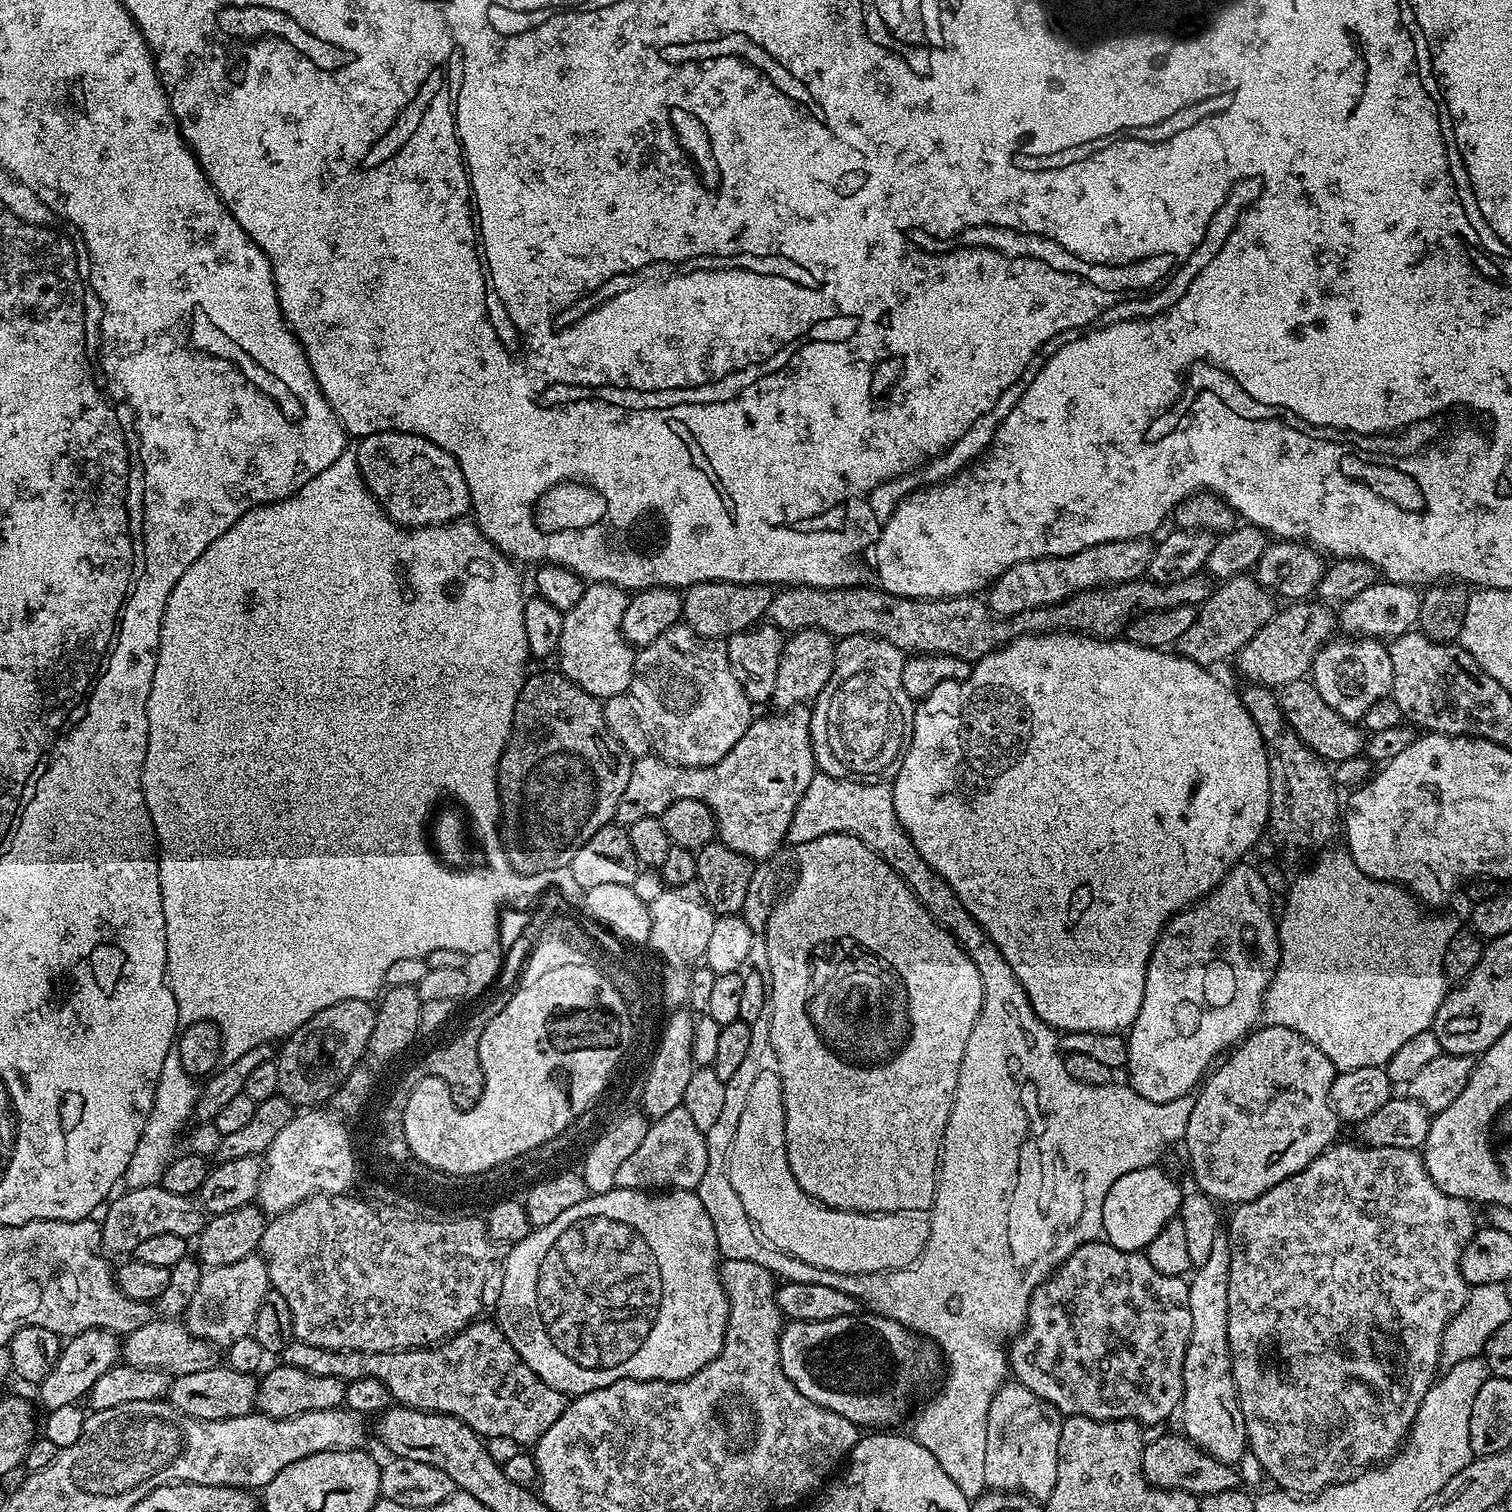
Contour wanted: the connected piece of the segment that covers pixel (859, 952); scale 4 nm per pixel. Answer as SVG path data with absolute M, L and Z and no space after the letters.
M851 934L845 942L818 942L812 952L809 987L803 1001L804 1016L808 1019L809 1027L812 1027L820 1048L847 1068L855 1069L856 1072L889 1068L903 1052L908 1051L908 1045L917 1039L919 1018L916 1015L908 1016L908 1012L915 1012L915 1008L912 1006L912 991L909 991L903 973L899 973L887 957L880 956L877 949L857 940Z

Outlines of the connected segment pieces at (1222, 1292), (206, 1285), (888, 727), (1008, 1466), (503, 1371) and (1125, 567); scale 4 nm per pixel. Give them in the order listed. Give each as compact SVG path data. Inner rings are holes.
M1221 1234L1214 1238L1210 1258L1206 1258L1206 1262L1202 1262L1202 1266L1195 1269L1191 1276L1187 1283L1193 1326L1185 1350L1182 1432L1196 1447L1218 1458L1218 1462L1236 1466L1249 1447L1246 1422L1242 1418L1240 1404L1236 1401L1232 1355L1228 1345L1230 1246L1227 1235Z
M253 1254L242 1258L242 1262L230 1262L230 1266L207 1269L200 1277L194 1298L190 1298L186 1327L209 1344L227 1346L238 1342L238 1338L251 1333L258 1306L262 1306L269 1290L268 1263L263 1255Z
M845 636L837 643L830 682L826 682L810 708L812 720L808 725L812 753L819 771L839 780L876 778L879 772L886 771L888 767L891 769L901 759L914 711L914 700L908 696L902 684L905 659L905 653L886 642L882 636Z
M1006 1382L994 1394L986 1422L986 1462L984 1484L998 1492L1020 1492L1037 1502L1047 1502L1058 1474L1058 1438L1062 1434L1062 1414L1050 1402L1038 1398L1019 1382Z
M488 1318L469 1324L457 1336L439 1346L408 1348L405 1352L339 1352L326 1350L322 1346L310 1346L293 1338L284 1347L282 1360L298 1370L345 1382L358 1378L378 1378L378 1382L382 1382L386 1390L390 1390L397 1405L453 1416L470 1426L470 1430L474 1430L481 1438L514 1438L514 1442L522 1446L535 1446L542 1434L546 1434L546 1430L550 1430L550 1426L558 1422L566 1407L565 1393L546 1386L546 1382L542 1382L542 1378L538 1378L538 1374L534 1374L534 1370L530 1370L530 1366L522 1362L514 1346L510 1346L506 1334L502 1334L499 1324Z
M1151 539L1115 540L1078 550L1069 556L1047 556L1041 560L1027 560L1010 566L1000 577L992 581L986 592L986 607L993 616L1010 618L1022 614L1022 610L1044 608L1047 604L1061 604L1078 592L1109 584L1124 584L1128 580L1141 579L1152 560Z

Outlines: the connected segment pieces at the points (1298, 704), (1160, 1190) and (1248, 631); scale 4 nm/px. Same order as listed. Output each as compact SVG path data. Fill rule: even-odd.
M1311 679L1295 680L1279 689L1280 709L1286 722L1296 731L1298 738L1325 762L1337 762L1359 757L1366 748L1366 736L1353 721L1343 720L1318 694Z
M1159 1165L1131 1171L1110 1186L1103 1203L1103 1235L1105 1241L1118 1250L1139 1252L1147 1249L1162 1227L1179 1213L1182 1188Z
M1255 575L1231 576L1219 587L1199 605L1194 626L1188 627L1174 645L1179 655L1193 660L1195 664L1213 666L1212 664L1220 664L1231 656L1233 659L1244 649L1246 642L1250 642L1250 638L1254 638L1254 634L1258 634L1258 630L1262 630L1262 626L1270 622L1270 618L1278 610L1277 605L1272 605L1273 593L1263 588L1256 581Z

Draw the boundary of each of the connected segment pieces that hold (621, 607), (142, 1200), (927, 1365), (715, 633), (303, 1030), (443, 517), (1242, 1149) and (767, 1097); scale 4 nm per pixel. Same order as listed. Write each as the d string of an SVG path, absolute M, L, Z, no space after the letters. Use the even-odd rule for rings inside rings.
M589 583L578 606L564 613L558 649L559 671L586 694L595 696L601 702L611 696L625 695L632 686L634 648L624 639L620 629L629 599L629 593L618 586Z
M159 1186L128 1188L118 1196L107 1205L108 1213L100 1224L100 1244L105 1253L135 1253L139 1244L158 1234L178 1234L185 1238L195 1238L206 1223L205 1213L195 1199L170 1194L170 1190Z
M857 1314L854 1316L843 1316L842 1318L830 1318L826 1322L802 1322L801 1320L793 1320L783 1325L780 1334L780 1365L786 1374L786 1378L790 1378L790 1382L794 1382L794 1386L805 1396L810 1398L810 1402L818 1402L818 1406L822 1406L826 1410L834 1410L834 1414L842 1414L842 1418L846 1418L852 1424L863 1426L869 1424L872 1430L888 1430L891 1424L896 1424L908 1412L908 1376L936 1376L939 1377L942 1372L942 1357L939 1348L935 1344L924 1339L923 1336L917 1336L912 1329L902 1326L898 1322L894 1322L889 1316L878 1316L875 1314Z
M702 582L690 586L683 593L683 623L698 636L723 641L729 636L759 625L765 619L774 592L766 584L731 584L730 582Z
M350 998L346 1002L326 1006L326 1010L318 1010L314 1018L307 1020L298 1031L292 1033L279 1045L278 1055L274 1060L278 1070L279 1095L285 1096L291 1104L304 1110L320 1106L323 1100L331 1101L332 1095L346 1082L346 1078L352 1073L366 1050L367 1043L370 1042L370 1034L374 1033L375 1022L374 1007L364 998Z
M379 432L363 437L355 445L356 461L360 478L365 488L380 504L384 515L388 516L393 524L401 528L434 528L437 524L450 524L469 515L472 499L470 490L466 486L466 478L462 478L462 466L442 446L422 438L418 434L409 432Z
M1264 1024L1249 1032L1235 1048L1227 1053L1224 1059L1221 1059L1207 1073L1206 1079L1199 1085L1198 1091L1195 1093L1194 1110L1190 1110L1190 1122L1186 1126L1182 1144L1183 1147L1188 1147L1188 1164L1192 1167L1193 1178L1196 1179L1195 1187L1221 1205L1239 1206L1258 1198L1263 1192L1270 1190L1270 1186L1278 1186L1278 1182L1298 1174L1303 1168L1310 1166L1310 1162L1314 1162L1314 1158L1318 1158L1327 1148L1332 1147L1337 1139L1338 1121L1330 1102L1330 1086L1334 1082L1338 1069L1332 1065L1330 1058L1326 1058L1326 1054L1322 1054L1322 1050L1318 1050L1318 1046L1314 1046L1314 1042L1302 1038L1302 1034L1298 1034L1294 1030L1286 1030L1286 1026L1277 1024Z
M753 1031L750 1038L750 1051L746 1054L742 1066L738 1066L730 1079L724 1081L726 1090L726 1103L722 1105L722 1115L716 1119L714 1126L704 1133L706 1142L706 1174L702 1174L702 1182L695 1188L702 1206L706 1206L706 1214L710 1214L710 1222L714 1222L716 1246L724 1260L737 1260L738 1262L758 1262L758 1266L766 1266L766 1270L774 1271L780 1252L768 1252L768 1248L760 1248L756 1244L756 1236L752 1236L752 1228L748 1228L748 1220L744 1220L744 1208L740 1208L740 1200L736 1200L735 1192L728 1188L728 1177L724 1176L724 1160L720 1160L720 1152L728 1152L728 1140L732 1140L732 1132L736 1132L736 1120L740 1120L740 1108L746 1107L743 1119L740 1120L740 1136L736 1137L736 1152L732 1152L732 1184L736 1184L736 1192L747 1205L748 1212L760 1220L761 1228L772 1240L776 1240L780 1249L785 1249L794 1258L802 1258L802 1262L810 1262L810 1266L819 1268L839 1268L848 1273L857 1270L869 1270L872 1264L880 1268L880 1264L892 1264L888 1256L892 1256L892 1248L888 1252L880 1252L880 1232L888 1232L888 1224L892 1220L881 1220L878 1214L865 1214L863 1212L847 1212L841 1208L827 1208L826 1205L812 1199L811 1196L798 1186L794 1174L788 1165L786 1154L786 1134L784 1133L784 1095L780 1085L779 1074L775 1070L764 1072L764 1067L769 1067L772 1056L772 1043L767 1031ZM872 1240L876 1240L876 1260L868 1260L872 1252Z

